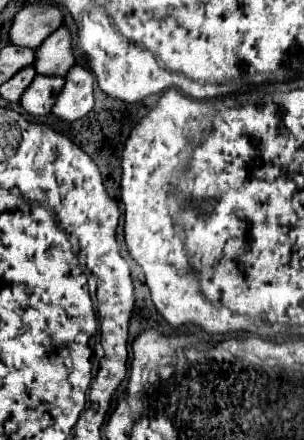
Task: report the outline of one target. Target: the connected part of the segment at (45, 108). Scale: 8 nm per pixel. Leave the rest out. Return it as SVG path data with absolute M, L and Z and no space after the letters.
M35 76L29 88L23 92L19 106L31 116L47 116L63 84L65 78L59 76Z

